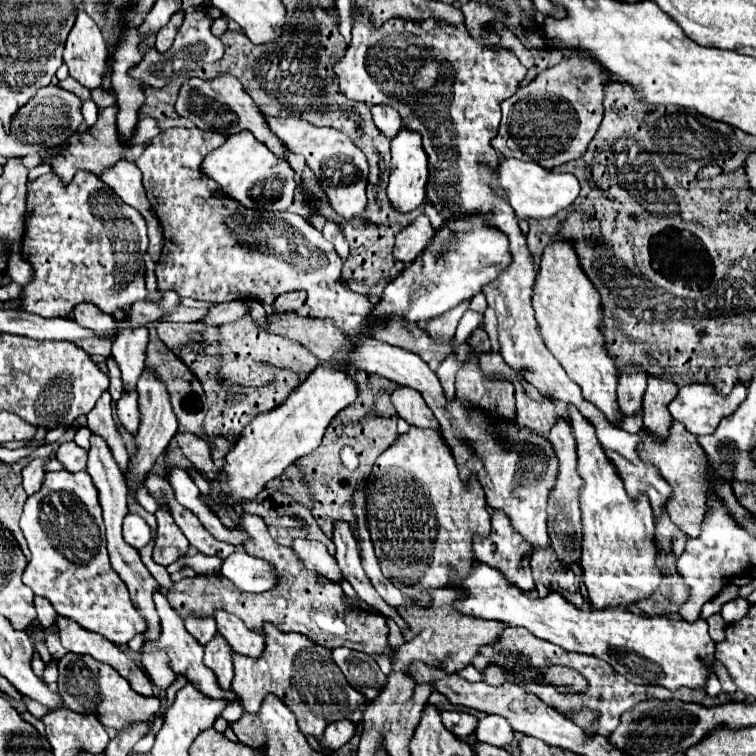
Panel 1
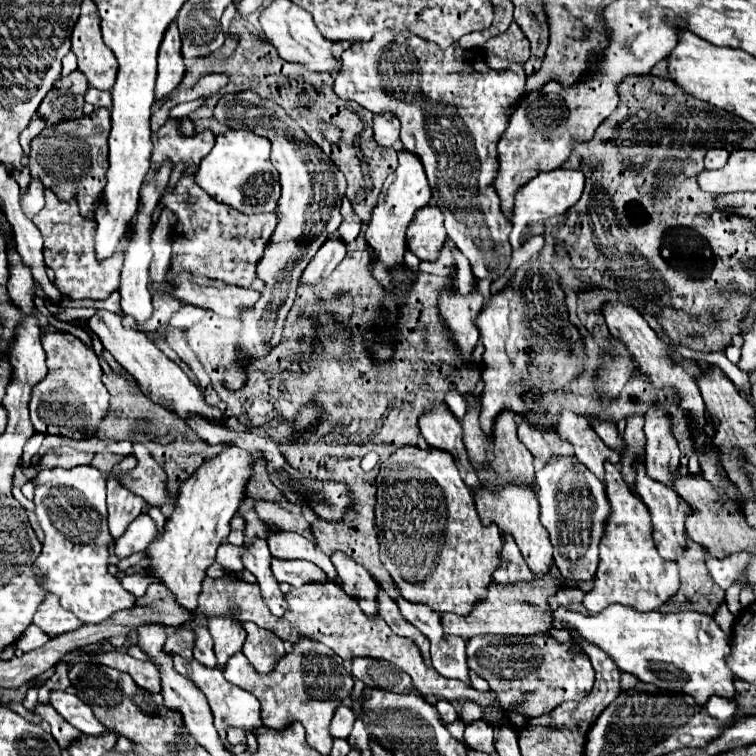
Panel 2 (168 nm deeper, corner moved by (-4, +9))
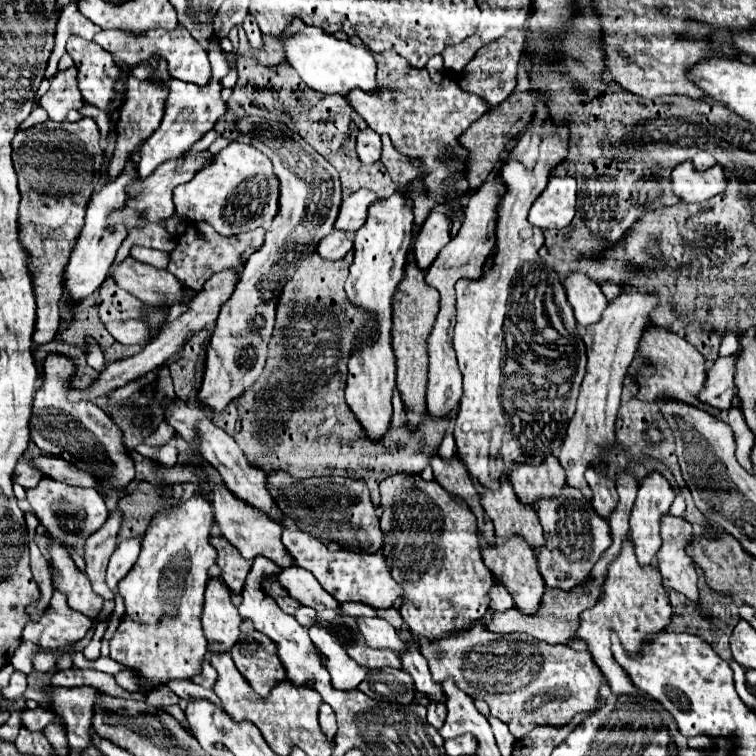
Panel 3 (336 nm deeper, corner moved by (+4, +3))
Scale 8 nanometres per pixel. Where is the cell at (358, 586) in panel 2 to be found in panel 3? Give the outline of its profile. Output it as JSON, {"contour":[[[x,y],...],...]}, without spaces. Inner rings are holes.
{"contour":[[[357,618],[359,632],[371,648],[387,648],[401,654],[405,644],[397,638],[397,630],[383,618]]]}

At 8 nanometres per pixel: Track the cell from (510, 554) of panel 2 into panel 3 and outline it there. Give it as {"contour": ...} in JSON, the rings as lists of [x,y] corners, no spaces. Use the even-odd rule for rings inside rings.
{"contour":[[[495,586],[495,588],[497,588],[497,590],[495,590],[495,594],[491,594],[491,596],[489,596],[489,598],[491,598],[489,608],[491,608],[493,612],[503,612],[503,610],[513,608],[513,600],[511,600],[509,592],[507,592],[505,588],[501,588],[501,586]]]}

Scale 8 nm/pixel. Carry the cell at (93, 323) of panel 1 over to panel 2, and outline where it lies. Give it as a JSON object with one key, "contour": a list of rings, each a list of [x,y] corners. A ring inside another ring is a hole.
{"contour":[[[95,310],[95,314],[87,320],[89,328],[97,334],[103,348],[109,350],[119,364],[125,366],[125,370],[137,380],[143,394],[147,394],[153,402],[175,410],[179,418],[187,418],[189,414],[201,414],[209,420],[223,420],[223,412],[219,408],[209,406],[203,400],[203,394],[197,390],[197,386],[187,378],[187,374],[171,360],[167,358],[143,332],[135,328],[123,328],[123,316],[109,312],[109,310]]]}

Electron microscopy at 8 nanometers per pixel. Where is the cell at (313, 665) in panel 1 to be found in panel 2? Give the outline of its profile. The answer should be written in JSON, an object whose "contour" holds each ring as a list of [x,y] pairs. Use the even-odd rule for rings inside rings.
{"contour":[[[299,638],[291,652],[277,660],[275,668],[267,674],[255,672],[243,652],[237,652],[223,668],[227,680],[239,688],[245,688],[261,702],[261,720],[269,728],[285,728],[291,722],[301,722],[307,730],[307,742],[321,754],[329,754],[333,738],[329,734],[329,722],[335,708],[351,696],[353,676],[345,670],[343,658],[335,656],[331,648],[321,642]]]}

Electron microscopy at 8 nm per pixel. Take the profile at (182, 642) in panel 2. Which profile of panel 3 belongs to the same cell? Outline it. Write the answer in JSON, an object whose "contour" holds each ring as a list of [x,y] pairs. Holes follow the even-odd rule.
{"contour":[[[195,492],[187,502],[173,506],[171,512],[169,512],[169,508],[165,508],[161,514],[157,514],[157,516],[151,520],[151,524],[149,524],[149,528],[147,528],[147,532],[145,532],[145,536],[143,536],[141,554],[139,554],[135,566],[133,566],[133,568],[129,570],[129,574],[119,582],[119,594],[121,594],[121,598],[123,598],[123,602],[125,602],[125,614],[123,614],[123,618],[121,618],[121,624],[119,624],[119,628],[115,630],[113,638],[109,640],[109,650],[111,650],[109,656],[111,656],[115,662],[123,664],[127,670],[137,672],[139,676],[143,676],[147,682],[151,682],[151,684],[155,684],[155,686],[165,684],[165,682],[169,682],[169,680],[191,680],[195,674],[199,674],[201,662],[205,660],[205,654],[207,654],[207,640],[203,638],[203,630],[201,630],[201,612],[203,612],[203,592],[205,592],[205,586],[207,586],[207,582],[209,582],[209,566],[215,564],[215,560],[217,560],[217,550],[209,544],[209,532],[211,532],[211,528],[213,528],[213,522],[215,522],[215,520],[213,520],[211,504],[209,504],[201,494],[197,494],[197,492]]]}

